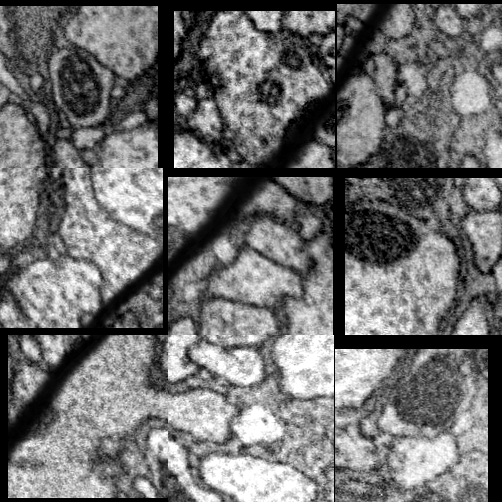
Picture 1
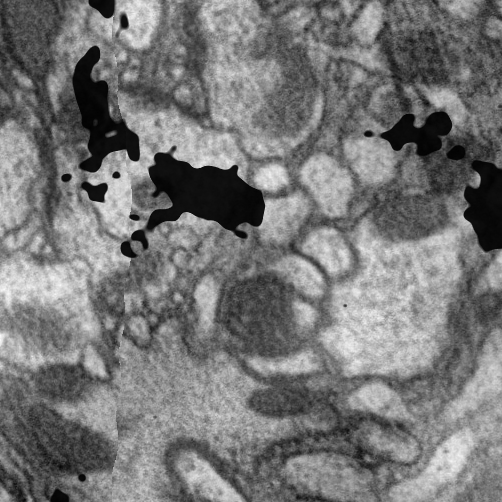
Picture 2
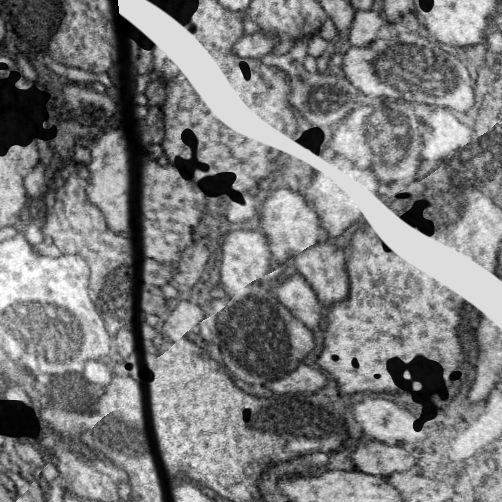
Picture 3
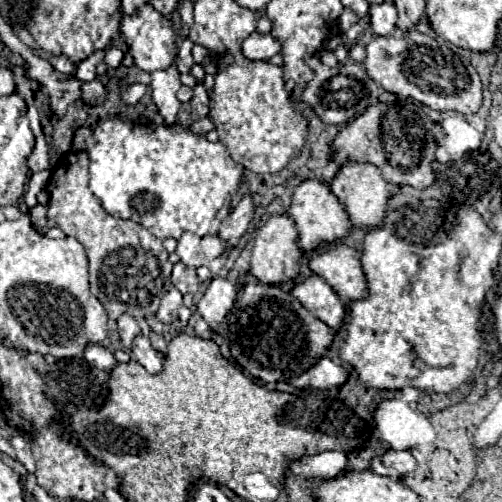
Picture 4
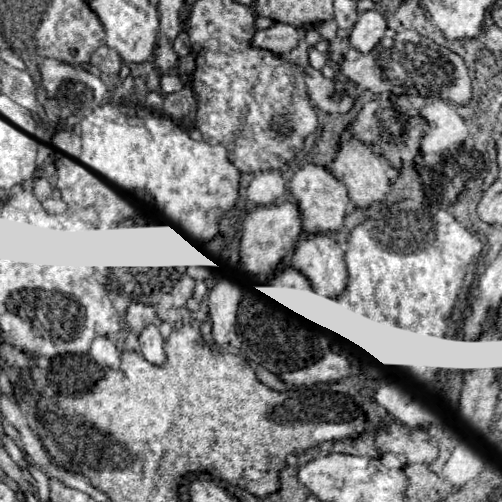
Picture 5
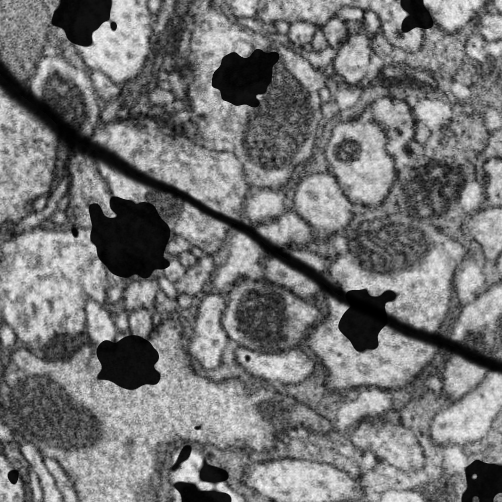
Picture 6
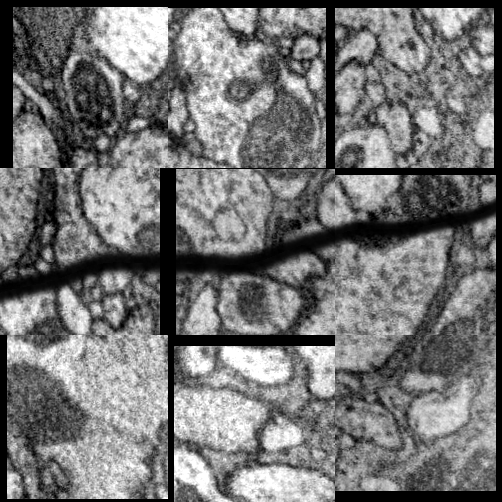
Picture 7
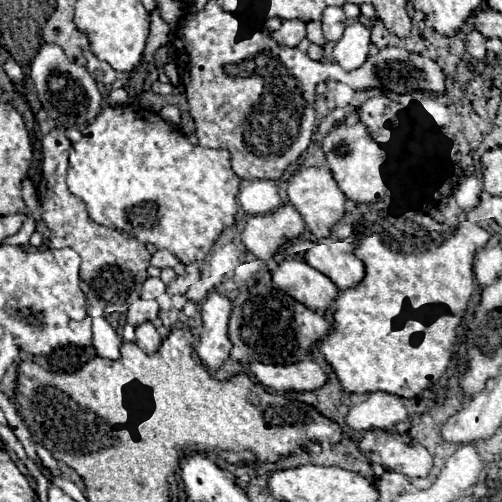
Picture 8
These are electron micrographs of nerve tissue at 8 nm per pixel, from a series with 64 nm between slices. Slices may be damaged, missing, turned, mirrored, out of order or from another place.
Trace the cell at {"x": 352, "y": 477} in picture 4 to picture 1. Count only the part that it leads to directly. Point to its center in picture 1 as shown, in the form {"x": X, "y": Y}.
{"x": 254, "y": 483}

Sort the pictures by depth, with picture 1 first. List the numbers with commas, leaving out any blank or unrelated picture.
1, 7, 6, 8, 2, 5, 3, 4

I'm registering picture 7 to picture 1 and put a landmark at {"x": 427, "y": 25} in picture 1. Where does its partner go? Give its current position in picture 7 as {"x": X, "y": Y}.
{"x": 443, "y": 63}

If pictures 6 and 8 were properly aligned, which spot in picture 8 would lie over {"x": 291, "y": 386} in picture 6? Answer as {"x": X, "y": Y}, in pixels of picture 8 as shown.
{"x": 295, "y": 394}

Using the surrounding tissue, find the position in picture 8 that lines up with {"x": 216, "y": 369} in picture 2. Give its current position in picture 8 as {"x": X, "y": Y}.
{"x": 228, "y": 381}

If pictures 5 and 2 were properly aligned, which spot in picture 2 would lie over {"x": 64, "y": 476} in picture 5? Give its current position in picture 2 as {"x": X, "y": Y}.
{"x": 60, "y": 475}

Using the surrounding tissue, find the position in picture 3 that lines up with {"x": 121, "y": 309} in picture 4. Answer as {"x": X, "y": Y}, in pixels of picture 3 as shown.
{"x": 120, "y": 326}

